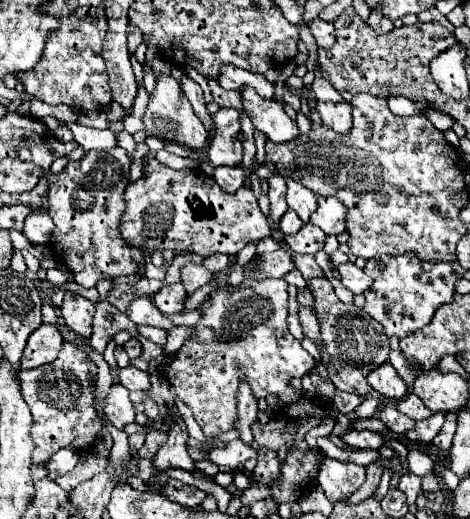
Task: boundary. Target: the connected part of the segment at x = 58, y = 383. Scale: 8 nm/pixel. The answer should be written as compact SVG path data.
M63 343L59 357L43 367L35 367L35 369L23 369L19 371L19 381L21 381L21 393L23 399L27 401L31 415L33 415L33 429L31 429L31 439L35 443L35 451L33 451L33 463L47 463L51 459L51 455L55 455L61 447L75 447L79 451L87 451L93 447L97 433L101 429L97 411L93 409L93 383L97 377L97 367L95 363L85 357L73 343Z

